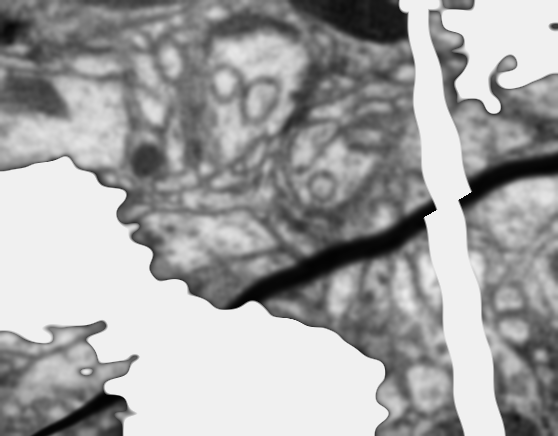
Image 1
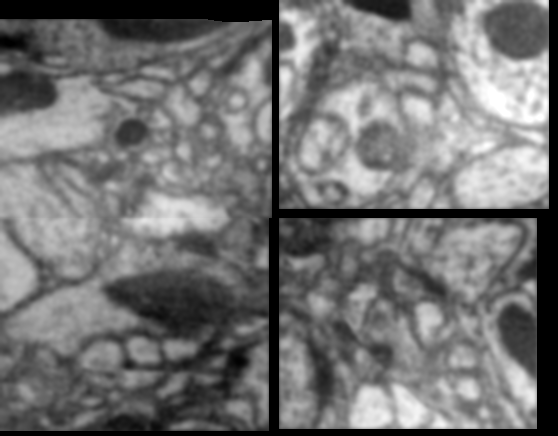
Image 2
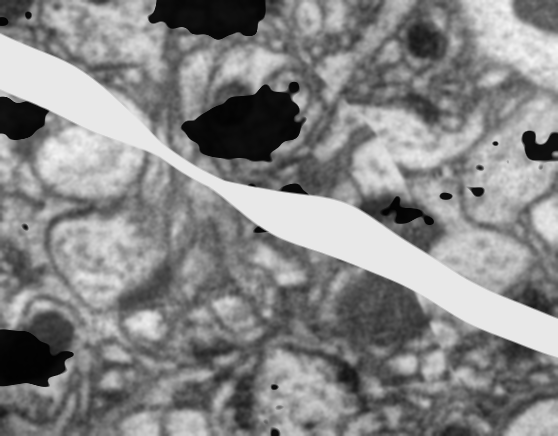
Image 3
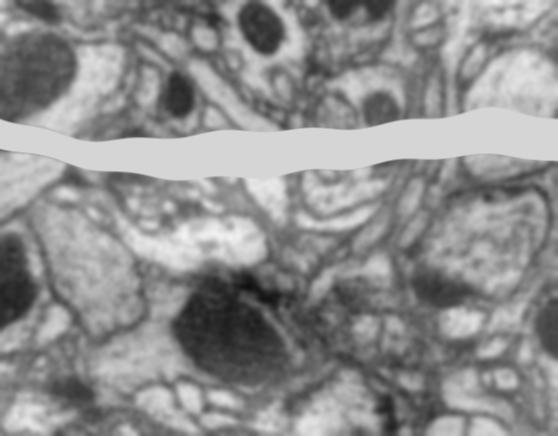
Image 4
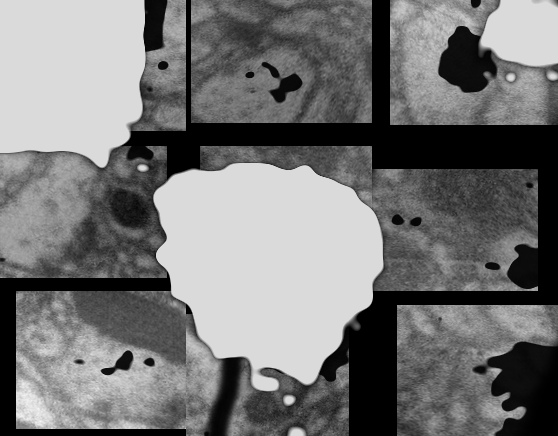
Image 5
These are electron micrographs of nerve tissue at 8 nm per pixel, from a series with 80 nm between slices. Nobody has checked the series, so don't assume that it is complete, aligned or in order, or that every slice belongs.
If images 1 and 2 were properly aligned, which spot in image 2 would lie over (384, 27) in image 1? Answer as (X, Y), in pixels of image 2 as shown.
(385, 1)

